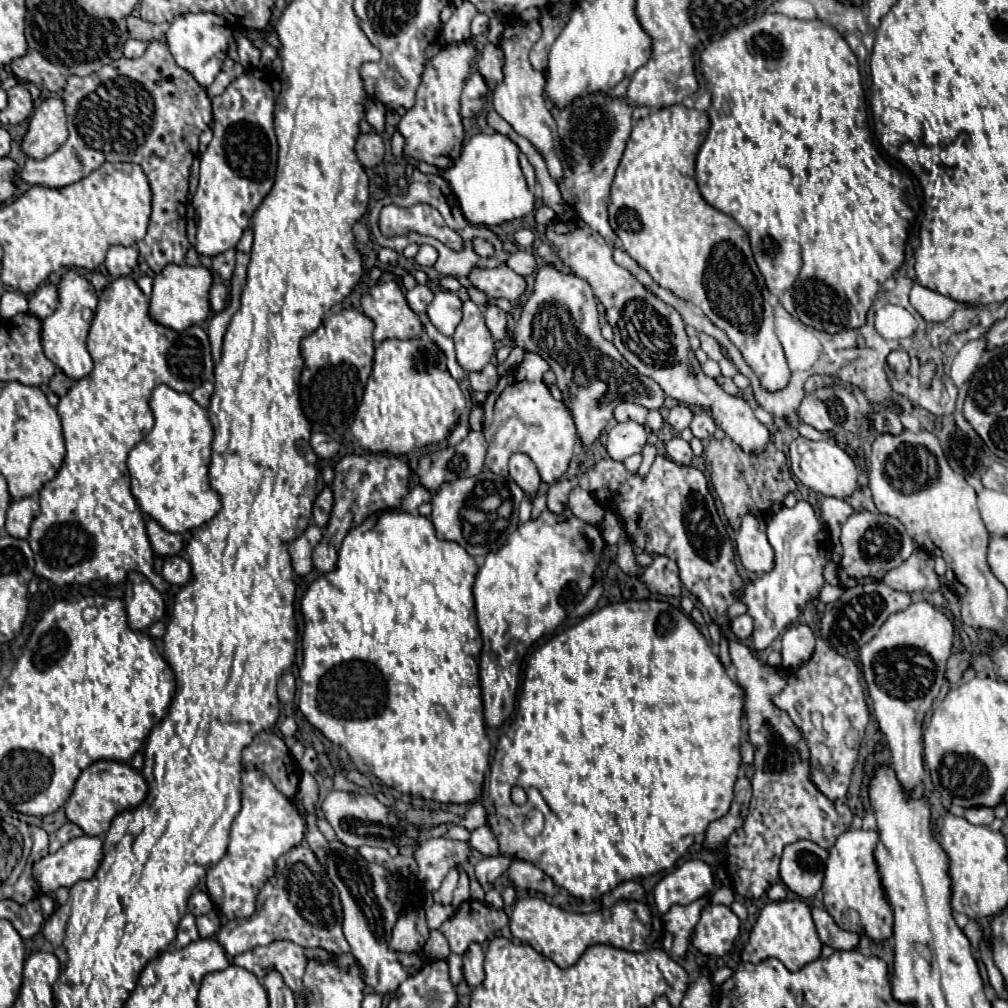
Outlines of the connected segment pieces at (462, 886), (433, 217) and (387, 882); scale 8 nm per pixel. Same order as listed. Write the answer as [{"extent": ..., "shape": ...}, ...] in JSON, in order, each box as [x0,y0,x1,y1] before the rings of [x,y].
[{"extent":[452,872,470,909],"shape":[[[460,872],[458,887],[456,887],[454,899],[452,899],[452,907],[458,909],[466,899],[470,899],[470,878],[466,872]]]},{"extent":[380,205,464,251],"shape":[[[414,205],[408,209],[400,209],[400,207],[384,207],[380,213],[380,231],[386,237],[394,237],[394,235],[402,235],[408,231],[416,231],[422,235],[430,235],[438,241],[442,241],[446,247],[460,251],[464,249],[464,241],[460,239],[460,235],[456,235],[456,231],[452,231],[442,215],[428,207],[428,205]]]},{"extent":[304,815,424,993],"shape":[[[306,815],[306,835],[304,841],[322,865],[322,869],[328,873],[328,879],[336,885],[340,893],[340,903],[342,903],[342,913],[344,913],[344,923],[342,931],[346,941],[350,943],[354,961],[364,969],[364,981],[366,985],[374,987],[376,993],[394,993],[400,983],[404,983],[410,975],[416,975],[424,967],[424,953],[398,953],[390,951],[390,937],[392,929],[402,915],[402,905],[408,893],[408,887],[400,887],[396,883],[396,873],[390,873],[386,867],[368,861],[366,869],[366,859],[360,855],[358,849],[346,847],[342,841],[328,841],[322,831],[316,825],[316,817]]]}]

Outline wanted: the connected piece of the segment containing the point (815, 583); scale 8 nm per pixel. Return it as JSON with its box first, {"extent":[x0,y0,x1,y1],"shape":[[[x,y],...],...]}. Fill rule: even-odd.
{"extent":[740,501,830,651],"shape":[[[798,501],[792,509],[782,507],[770,519],[768,537],[770,545],[774,545],[776,551],[776,565],[770,573],[746,583],[746,589],[740,597],[740,601],[748,605],[748,615],[754,619],[752,641],[756,651],[768,649],[772,641],[786,631],[788,623],[794,623],[798,619],[802,607],[818,597],[824,585],[822,569],[830,557],[828,529],[820,525],[812,505],[808,505],[806,501]]]}

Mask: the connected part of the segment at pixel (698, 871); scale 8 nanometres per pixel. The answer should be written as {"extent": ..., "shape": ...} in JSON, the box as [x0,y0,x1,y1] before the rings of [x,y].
{"extent":[654,859,714,913],"shape":[[[692,859],[666,875],[654,887],[654,901],[660,913],[666,913],[672,905],[690,905],[700,897],[706,897],[714,889],[714,877],[704,861]]]}

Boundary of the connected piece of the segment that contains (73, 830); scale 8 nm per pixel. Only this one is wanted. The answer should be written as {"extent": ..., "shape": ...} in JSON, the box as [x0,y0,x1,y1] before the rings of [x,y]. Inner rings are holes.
{"extent":[50,823,84,853],"shape":[[[66,823],[66,825],[62,825],[62,827],[50,837],[50,853],[56,853],[64,843],[68,843],[70,839],[80,837],[80,835],[84,835],[84,833],[80,831],[78,825],[74,825],[74,823]]]}

